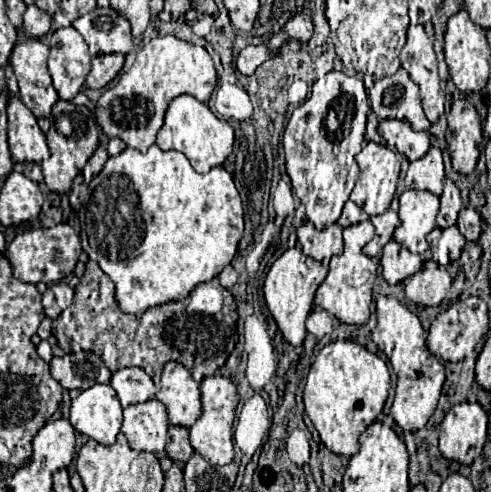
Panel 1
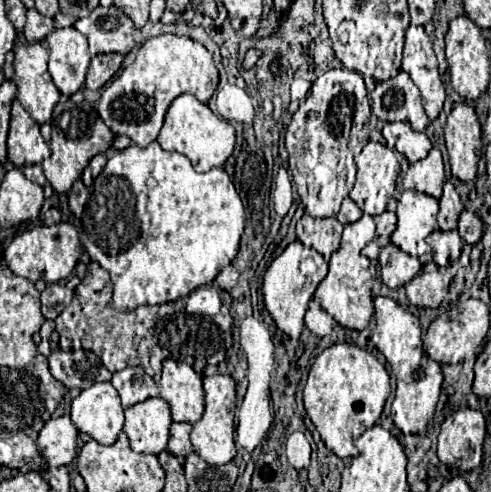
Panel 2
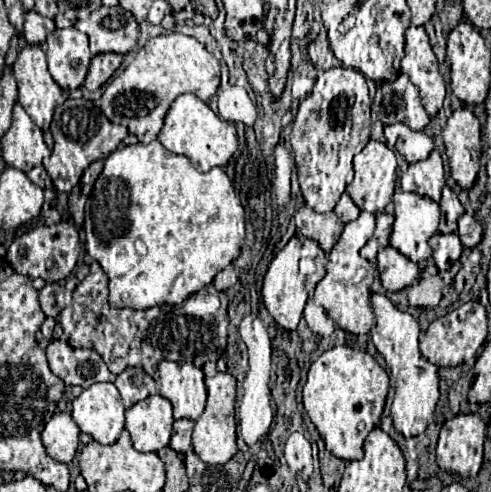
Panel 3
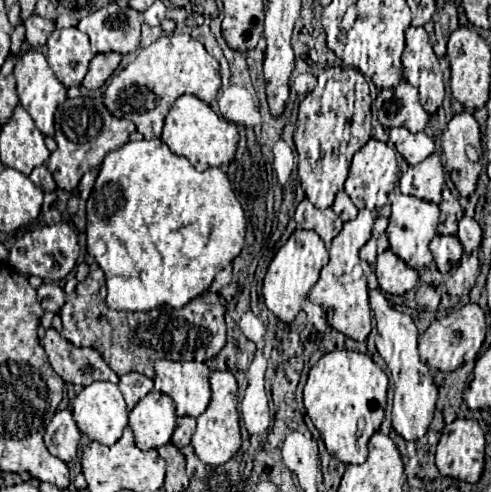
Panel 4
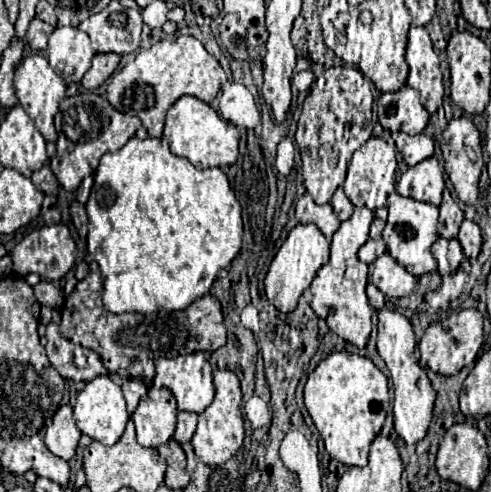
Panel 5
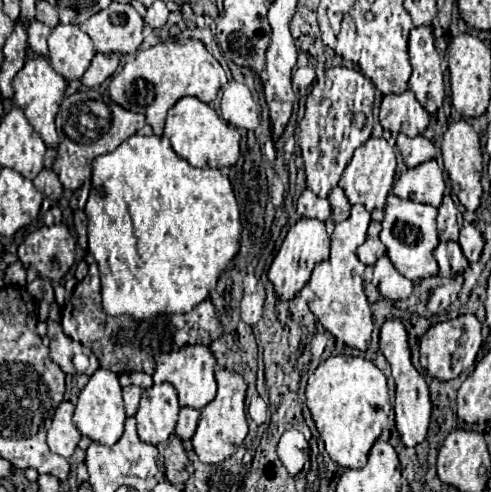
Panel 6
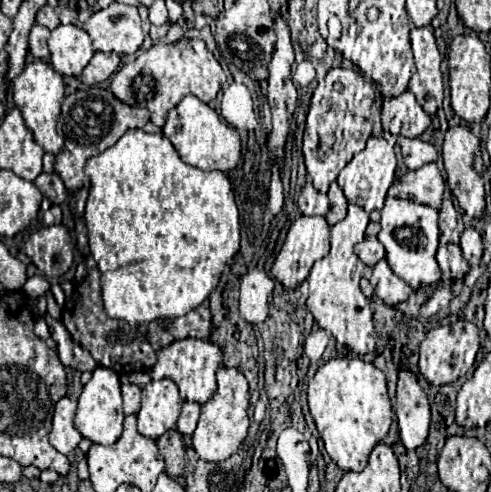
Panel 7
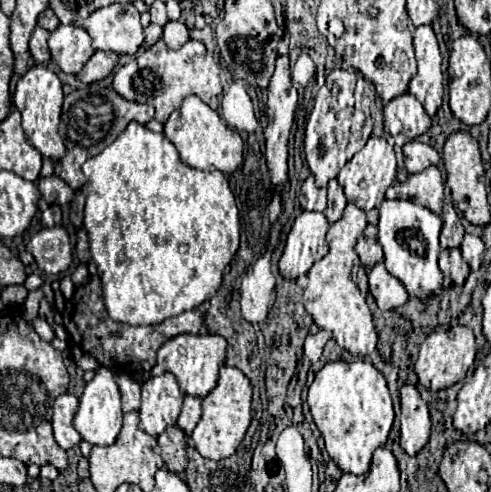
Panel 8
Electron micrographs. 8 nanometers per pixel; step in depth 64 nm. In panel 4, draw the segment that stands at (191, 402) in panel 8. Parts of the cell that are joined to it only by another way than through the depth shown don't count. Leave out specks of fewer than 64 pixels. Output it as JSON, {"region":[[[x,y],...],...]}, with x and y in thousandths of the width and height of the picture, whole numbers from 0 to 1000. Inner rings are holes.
{"region":[[[387,846],[363,850],[358,854],[358,874],[350,882],[350,902],[358,902],[358,911],[383,907],[395,870],[399,870],[399,850],[387,850]]]}

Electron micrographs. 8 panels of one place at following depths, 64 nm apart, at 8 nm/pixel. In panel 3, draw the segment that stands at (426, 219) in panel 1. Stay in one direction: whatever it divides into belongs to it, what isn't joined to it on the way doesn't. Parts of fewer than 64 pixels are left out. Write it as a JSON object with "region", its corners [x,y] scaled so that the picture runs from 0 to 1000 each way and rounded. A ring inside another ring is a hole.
{"region":[[[843,390],[802,394],[802,463],[794,500],[815,508],[839,533],[859,533],[880,516],[872,484],[892,472],[896,419]]]}

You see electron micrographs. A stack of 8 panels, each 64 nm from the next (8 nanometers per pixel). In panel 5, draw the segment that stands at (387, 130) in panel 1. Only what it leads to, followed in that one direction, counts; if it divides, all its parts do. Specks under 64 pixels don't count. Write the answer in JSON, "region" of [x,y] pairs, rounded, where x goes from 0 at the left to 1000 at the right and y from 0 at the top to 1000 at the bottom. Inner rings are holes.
{"region":[[[802,268],[798,280],[831,337],[847,337],[851,329],[859,329],[884,313],[884,289],[868,272],[835,276],[827,268]]]}

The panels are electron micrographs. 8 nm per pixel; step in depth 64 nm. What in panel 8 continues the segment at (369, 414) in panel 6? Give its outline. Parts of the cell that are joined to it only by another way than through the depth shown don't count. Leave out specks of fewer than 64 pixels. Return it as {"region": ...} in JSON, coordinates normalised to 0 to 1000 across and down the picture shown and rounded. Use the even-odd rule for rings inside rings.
{"region":[[[741,732],[668,736],[627,789],[627,825],[672,931],[701,959],[741,963],[754,947],[758,919],[786,902],[802,858],[798,809],[778,756]]]}

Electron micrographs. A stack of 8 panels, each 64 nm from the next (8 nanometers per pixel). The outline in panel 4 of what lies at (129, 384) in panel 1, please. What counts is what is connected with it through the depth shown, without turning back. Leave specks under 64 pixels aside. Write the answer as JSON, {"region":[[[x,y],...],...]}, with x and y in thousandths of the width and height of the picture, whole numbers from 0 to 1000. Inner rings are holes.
{"region":[[[261,756],[261,760],[244,764],[240,789],[257,813],[261,833],[269,833],[281,813],[289,813],[301,797],[314,793],[314,772],[301,768],[297,760],[285,760],[285,756]]]}

